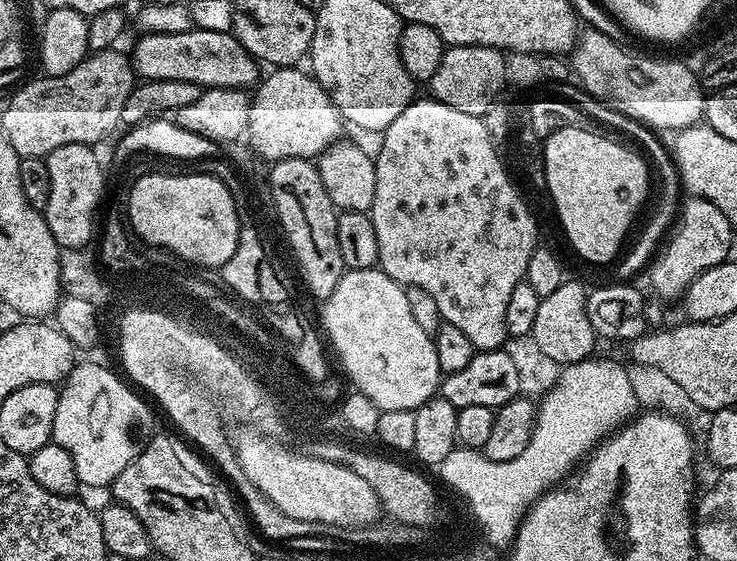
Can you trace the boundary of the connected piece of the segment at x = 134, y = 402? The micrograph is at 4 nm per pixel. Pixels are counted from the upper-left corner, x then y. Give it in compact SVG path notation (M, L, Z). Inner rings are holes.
M77 363L59 385L58 391L60 397L58 410L54 412L51 443L62 446L62 450L70 450L70 458L74 458L74 470L83 487L107 489L118 478L118 474L130 466L137 454L138 443L132 437L132 431L144 416L145 397L131 383L123 384L104 364Z

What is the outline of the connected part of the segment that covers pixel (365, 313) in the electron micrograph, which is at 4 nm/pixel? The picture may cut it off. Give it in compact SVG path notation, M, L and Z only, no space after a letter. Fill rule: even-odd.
M379 267L375 268L350 268L345 271L344 277L338 282L338 286L334 286L334 294L330 294L328 300L323 301L324 308L324 332L328 335L328 340L332 343L332 348L336 351L336 356L340 359L340 364L344 367L346 375L352 379L351 387L355 391L366 394L366 398L370 398L370 402L374 402L374 406L378 406L381 412L386 410L410 410L415 412L421 408L426 401L431 400L437 395L442 373L438 366L438 350L436 349L436 341L426 330L422 330L422 326L418 326L418 322L414 322L414 314L410 310L410 302L406 302L406 294L404 293L405 285L400 284L394 278L390 278Z

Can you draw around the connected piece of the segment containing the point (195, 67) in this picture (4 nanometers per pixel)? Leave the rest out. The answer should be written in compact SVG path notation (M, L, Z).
M191 28L182 34L143 33L130 51L132 71L141 81L177 80L194 82L201 88L251 89L261 79L258 61L236 41L231 32Z

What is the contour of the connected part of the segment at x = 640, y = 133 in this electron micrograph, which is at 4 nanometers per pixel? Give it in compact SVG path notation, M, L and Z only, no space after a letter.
M562 82L557 92L563 99L572 102L577 108L582 111L583 115L587 117L594 117L622 132L626 132L632 136L636 141L640 142L645 148L645 153L654 160L659 172L660 172L660 196L658 198L658 204L654 214L651 216L648 224L643 228L640 238L635 242L630 252L623 255L623 258L619 261L619 268L617 276L621 281L629 281L635 279L634 277L640 270L647 269L647 266L652 262L655 254L659 251L660 245L667 237L667 234L671 231L671 228L675 225L677 218L679 217L679 209L682 202L682 185L680 182L679 172L676 169L675 161L671 156L671 153L666 152L663 144L655 137L657 136L647 125L637 124L636 121L630 119L626 115L622 115L620 112L614 111L609 106L600 103L599 100L594 99L593 96L585 92L575 83L564 84L568 82Z

